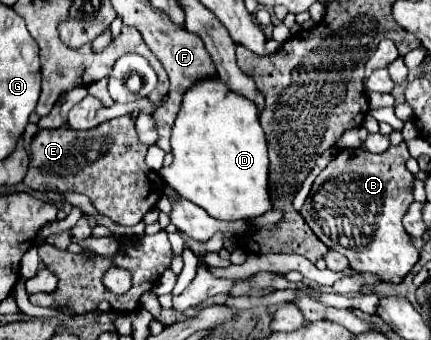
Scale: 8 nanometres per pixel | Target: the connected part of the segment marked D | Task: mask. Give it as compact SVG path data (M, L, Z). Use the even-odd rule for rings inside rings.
M220 79L200 81L184 95L182 109L172 127L172 155L172 165L160 169L160 175L180 197L198 203L210 217L240 221L272 211L268 147L256 105L232 93Z

